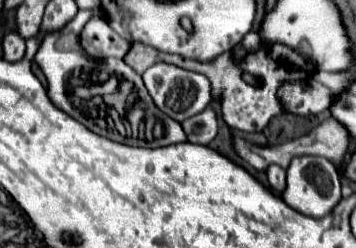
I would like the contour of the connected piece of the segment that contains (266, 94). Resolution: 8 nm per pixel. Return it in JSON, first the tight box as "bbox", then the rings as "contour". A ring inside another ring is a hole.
{"bbox":[123,44,291,132],"contour":[[[133,44],[131,50],[127,52],[127,56],[123,58],[137,74],[143,74],[149,66],[157,64],[157,62],[167,62],[167,64],[175,64],[175,66],[181,66],[181,68],[187,68],[187,70],[193,70],[193,72],[201,72],[205,74],[209,80],[211,80],[211,86],[213,86],[213,96],[221,96],[221,112],[223,112],[223,118],[225,122],[235,128],[235,130],[241,130],[241,132],[261,132],[269,118],[271,116],[277,116],[283,112],[275,92],[279,88],[279,84],[283,80],[287,80],[287,66],[291,66],[287,62],[287,54],[289,54],[289,48],[285,46],[263,46],[265,50],[259,50],[255,54],[247,54],[245,62],[241,66],[237,66],[231,58],[231,52],[227,54],[221,54],[217,56],[215,60],[211,62],[197,62],[197,60],[185,60],[183,56],[177,56],[177,54],[165,54],[165,52],[159,52],[155,48],[149,48],[149,46],[143,46],[143,44]],[[241,72],[249,72],[257,84],[247,84],[241,80]]]}

